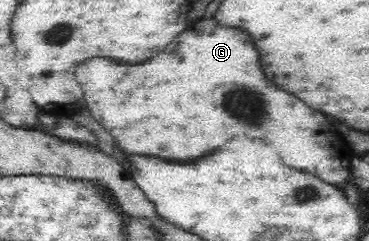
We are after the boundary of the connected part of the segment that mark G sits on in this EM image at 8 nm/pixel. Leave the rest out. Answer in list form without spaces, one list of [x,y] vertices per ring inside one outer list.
[[[204,18],[192,24],[188,30],[184,30],[184,34],[178,34],[162,54],[156,54],[144,64],[126,66],[126,64],[114,64],[108,58],[92,58],[88,62],[82,62],[76,68],[76,78],[82,84],[86,106],[90,108],[92,116],[118,140],[120,148],[130,154],[160,156],[164,160],[188,162],[192,158],[210,154],[212,150],[216,150],[226,140],[238,134],[240,136],[248,134],[250,138],[258,138],[266,144],[268,142],[274,144],[276,140],[280,140],[276,132],[294,128],[294,134],[298,132],[302,136],[300,144],[304,146],[312,144],[314,158],[322,156],[320,158],[322,162],[320,166],[314,166],[310,164],[314,160],[282,160],[284,164],[304,168],[306,172],[312,172],[318,178],[337,187],[342,186],[344,180],[348,180],[352,154],[346,145],[341,143],[337,134],[336,136],[332,134],[332,130],[318,130],[318,126],[324,122],[324,114],[310,110],[302,100],[280,90],[276,84],[272,84],[264,76],[260,66],[260,54],[252,38],[248,38],[244,30],[228,30],[228,26],[216,26],[212,18]]]

